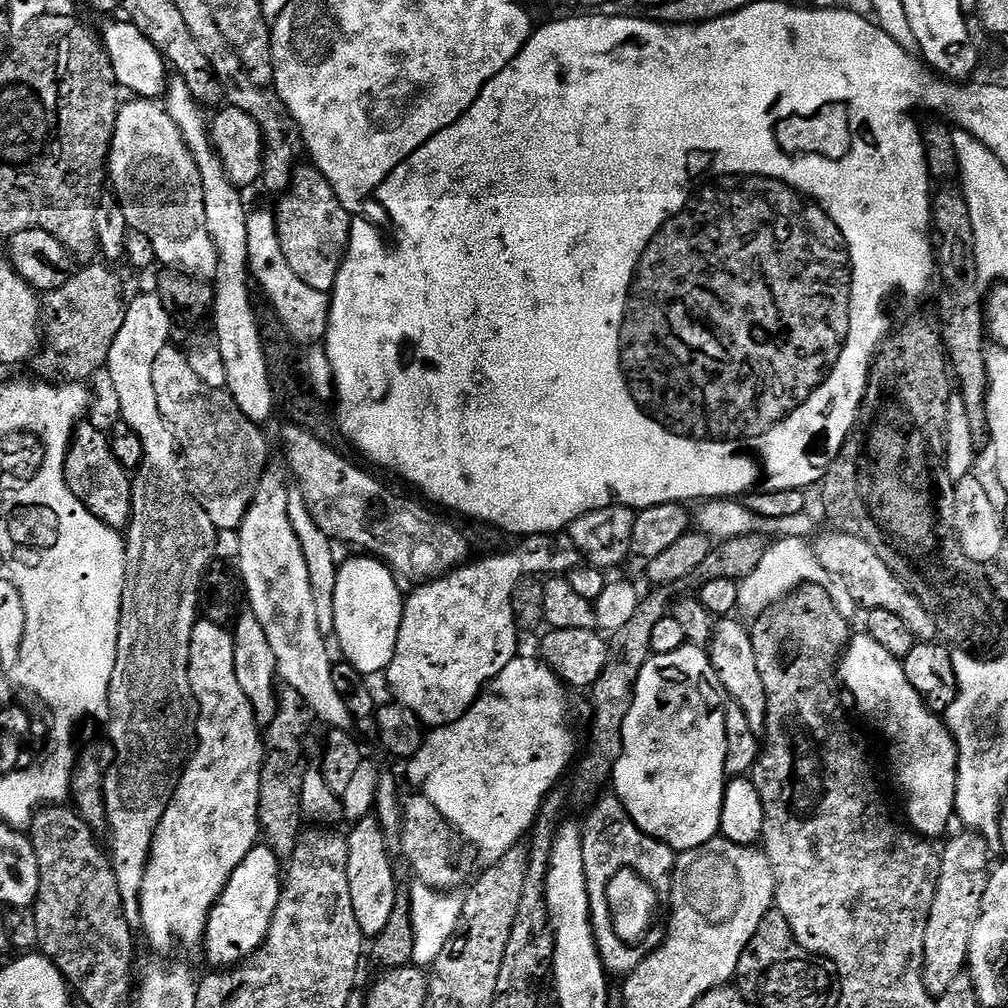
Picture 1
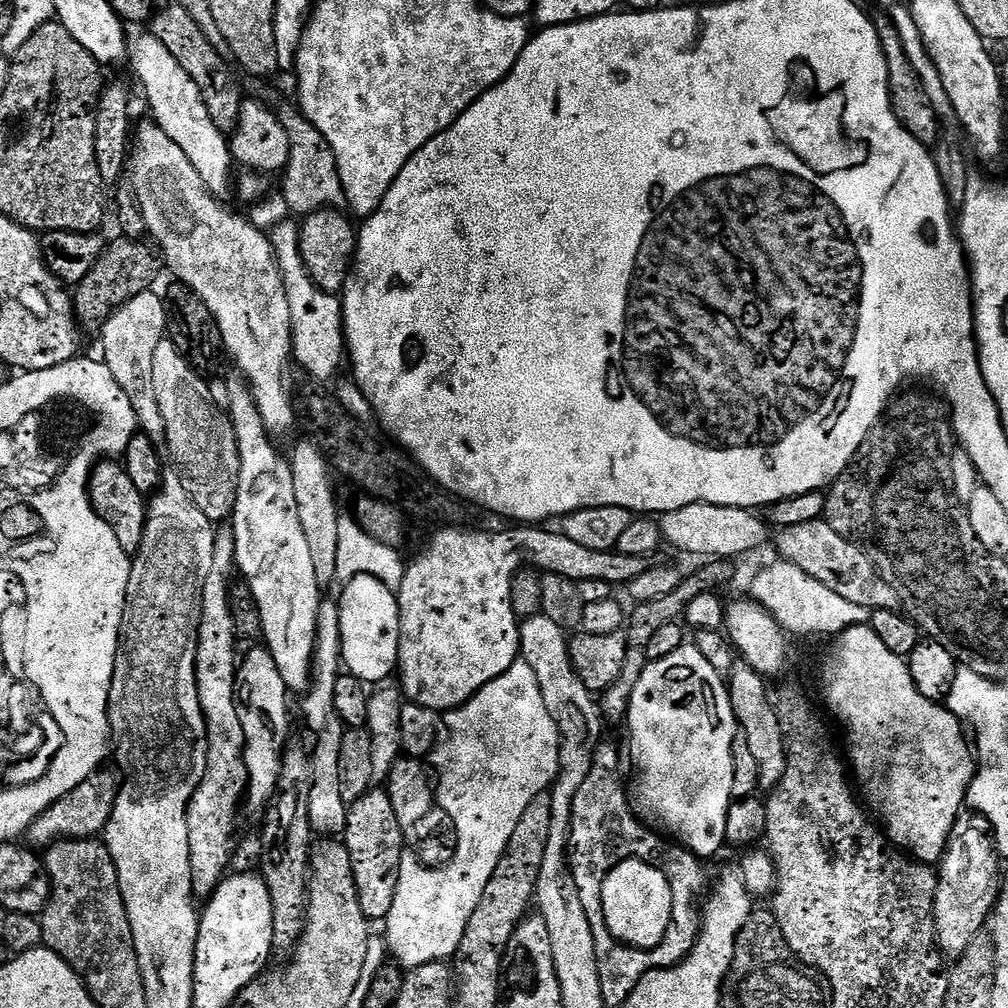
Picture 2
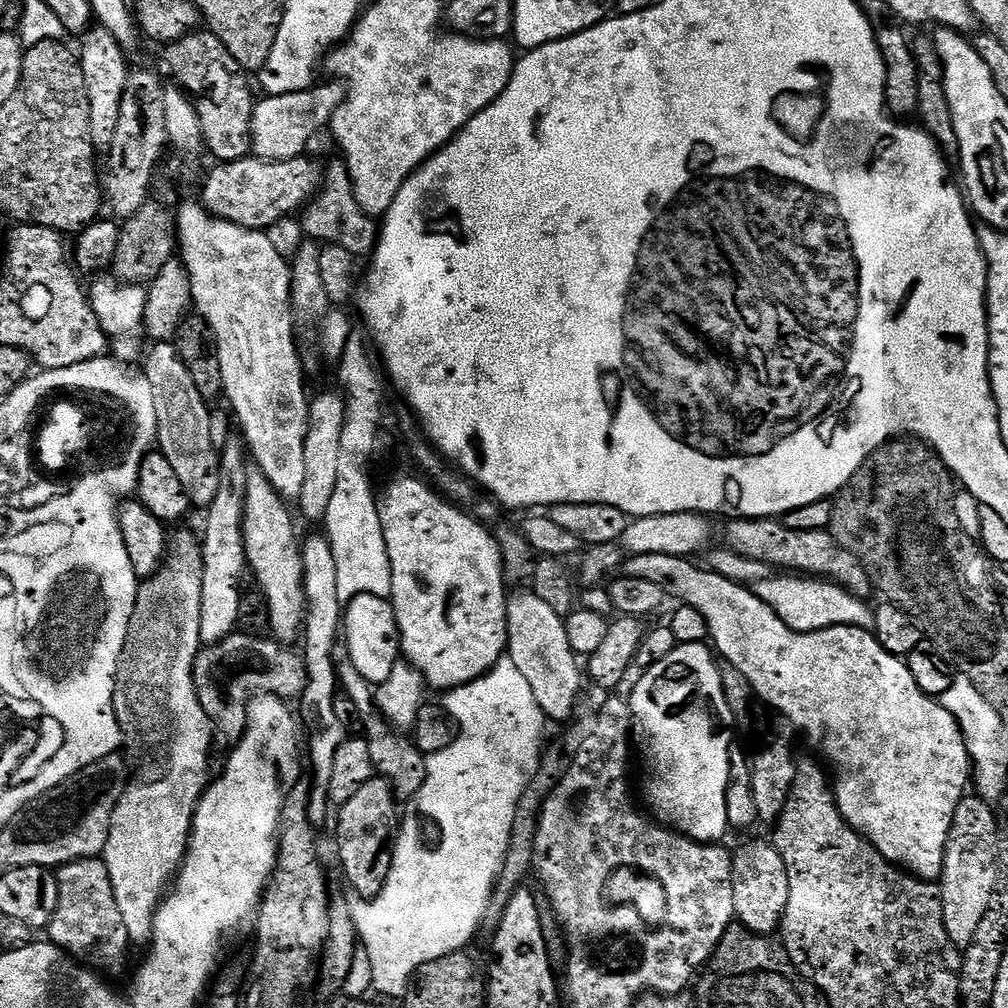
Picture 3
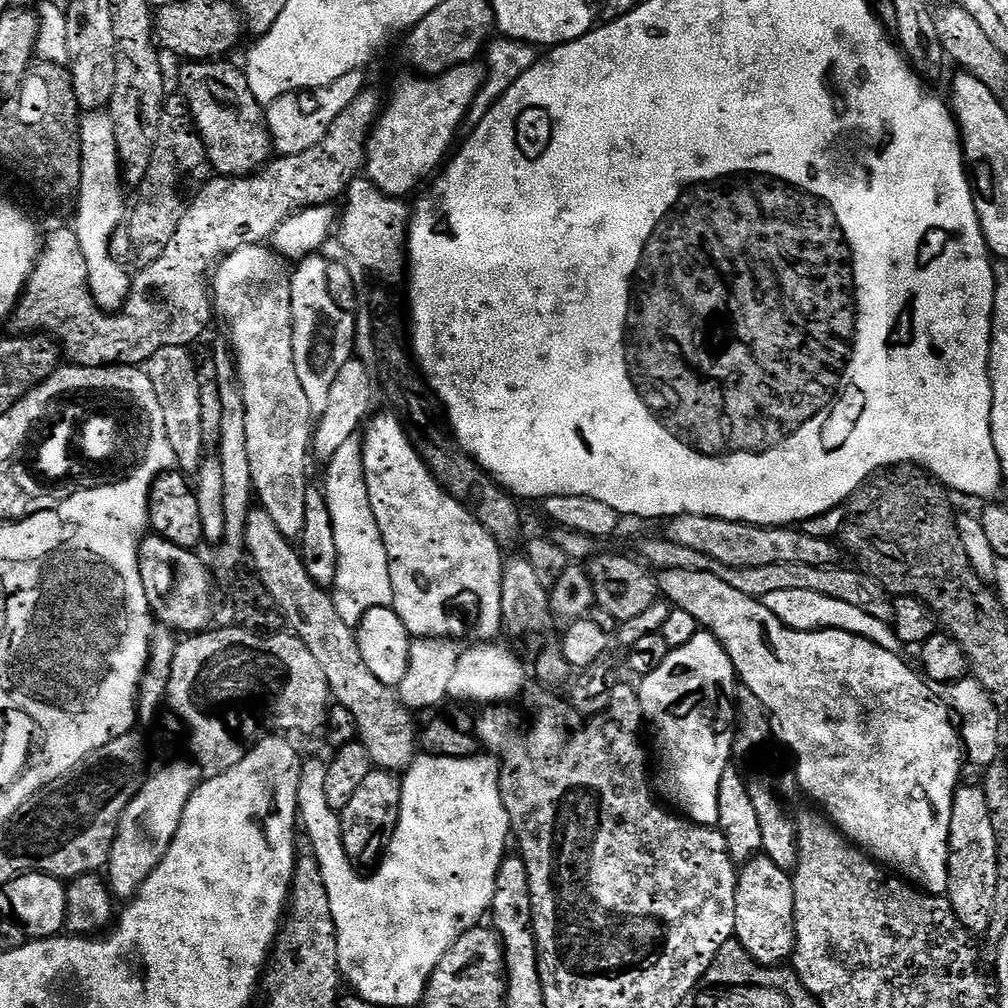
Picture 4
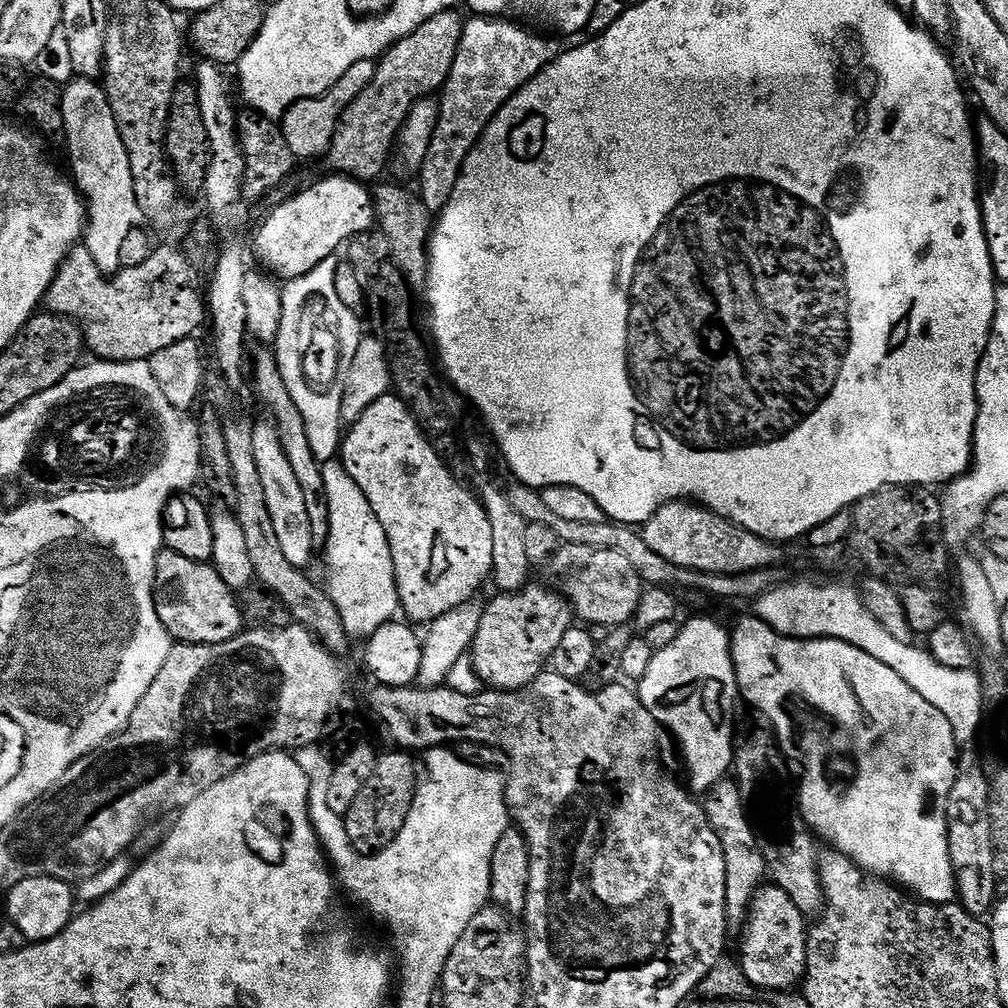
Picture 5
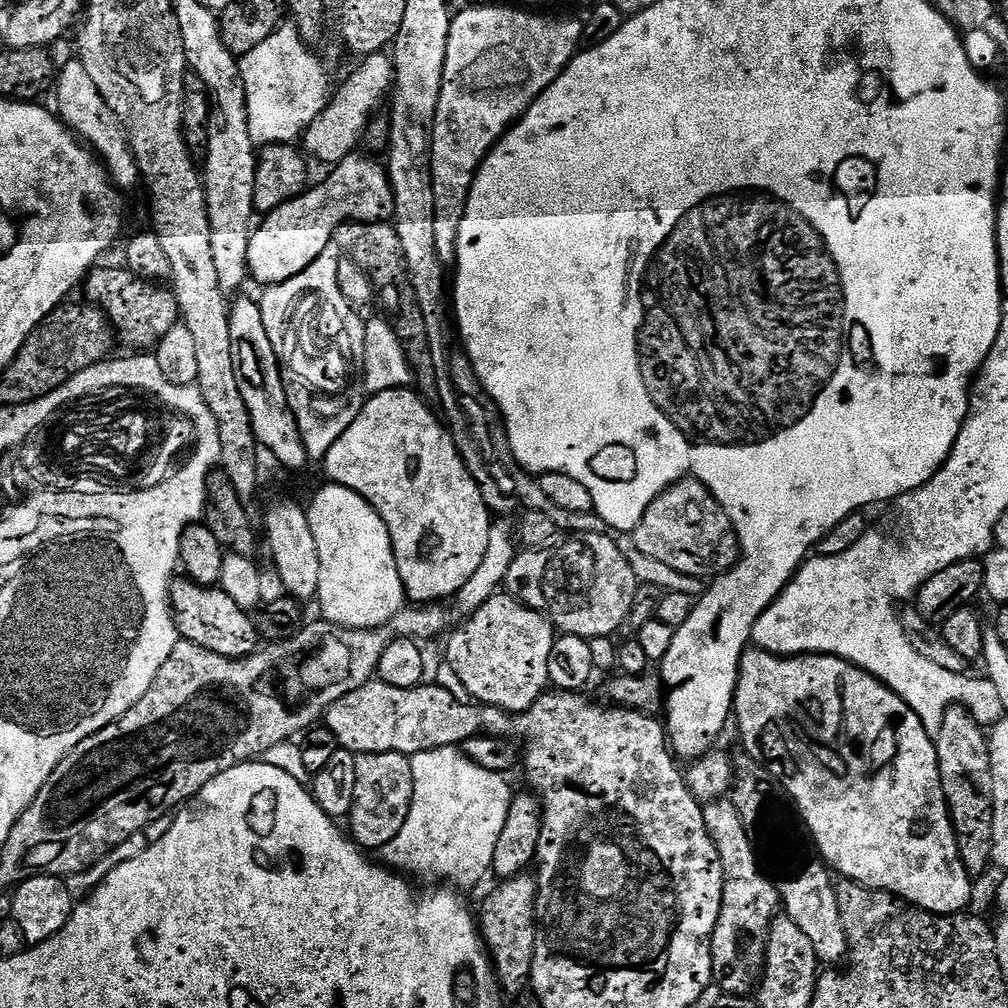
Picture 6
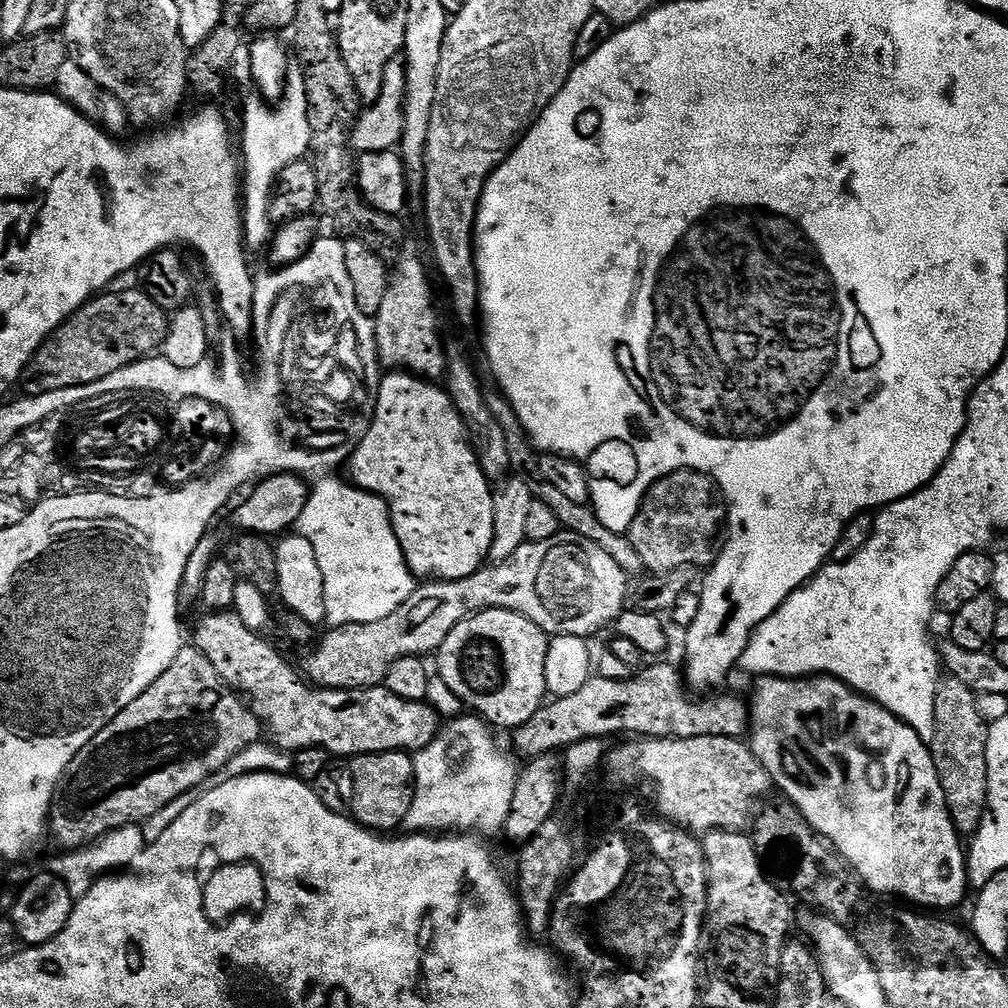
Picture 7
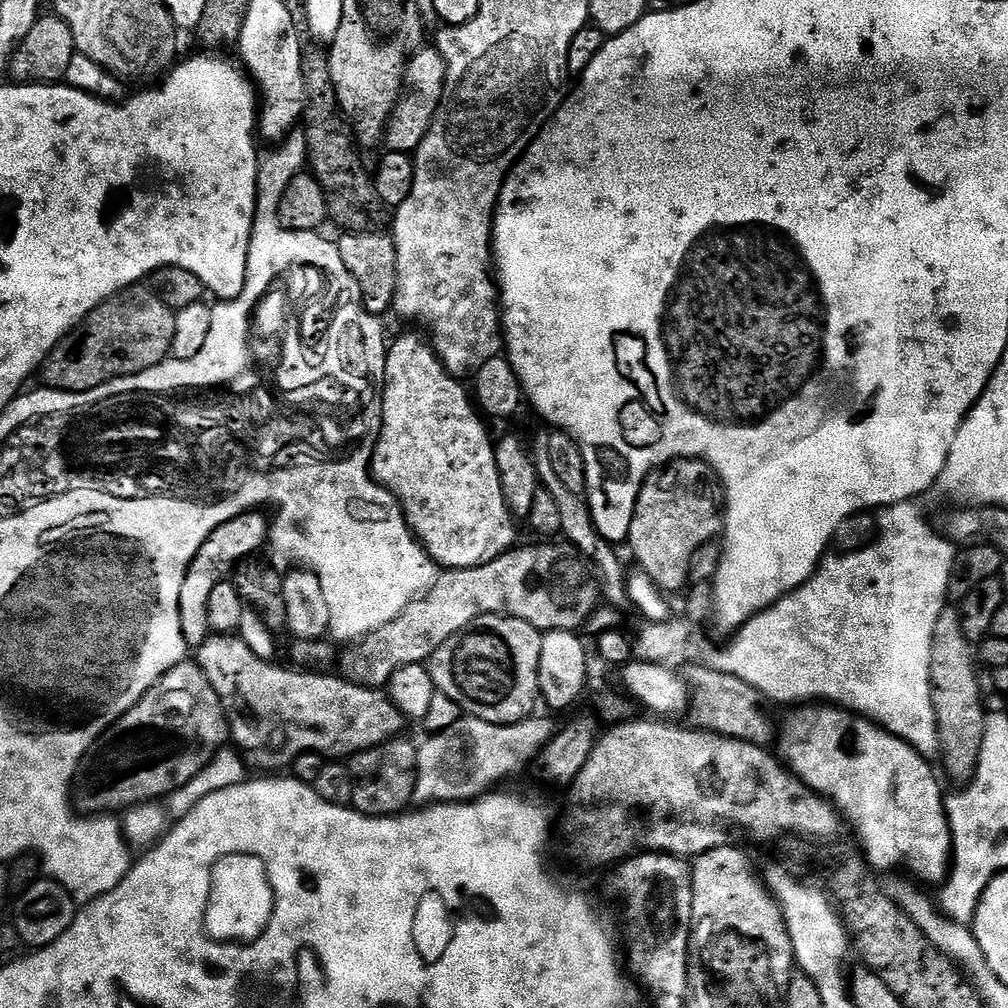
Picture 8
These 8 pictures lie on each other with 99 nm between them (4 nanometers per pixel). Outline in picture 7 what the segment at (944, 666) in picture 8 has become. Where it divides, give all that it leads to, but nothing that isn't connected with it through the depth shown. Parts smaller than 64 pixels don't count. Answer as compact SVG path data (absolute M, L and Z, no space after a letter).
M945 675L936 688L934 738L930 741L934 766L946 794L948 809L957 833L971 834L980 825L988 807L988 767L986 738L988 724L976 705L977 693L970 691L955 676Z

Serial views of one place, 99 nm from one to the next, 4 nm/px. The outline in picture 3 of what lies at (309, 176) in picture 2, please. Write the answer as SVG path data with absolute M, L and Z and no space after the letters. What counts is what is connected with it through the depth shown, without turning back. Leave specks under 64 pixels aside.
M340 170L334 173L329 180L327 177L321 183L320 191L308 201L300 218L300 224L305 232L303 235L321 245L342 246L342 250L350 250L350 254L357 258L371 257L376 247L377 221L366 215L362 206L358 206L358 198L354 198L352 181L349 180L347 171Z

